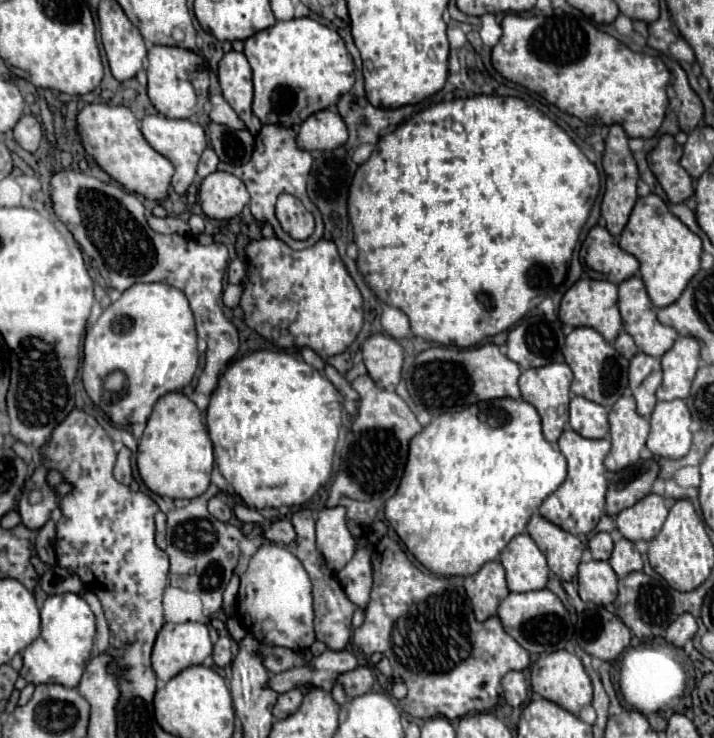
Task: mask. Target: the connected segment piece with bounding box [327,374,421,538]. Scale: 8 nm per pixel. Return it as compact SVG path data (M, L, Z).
M367 374L355 378L351 386L361 396L359 414L351 426L351 438L343 446L341 466L331 484L327 506L347 506L349 530L359 538L367 532L371 518L375 518L383 502L395 494L407 462L409 440L421 430L421 426L401 396L377 388Z

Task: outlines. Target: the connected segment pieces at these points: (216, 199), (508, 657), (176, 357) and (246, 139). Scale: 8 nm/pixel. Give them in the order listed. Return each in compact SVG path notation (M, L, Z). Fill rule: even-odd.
M213 172L201 182L199 202L205 216L215 220L229 220L241 214L249 202L249 192L237 176L227 172Z
M383 538L379 540L379 544L375 546L375 552L373 552L373 590L371 590L371 600L365 608L365 622L355 628L353 632L353 640L355 644L365 652L365 656L371 656L371 654L383 654L389 658L391 662L391 668L395 672L395 676L401 676L405 680L405 686L407 686L407 698L399 702L399 706L415 716L415 718L433 718L433 716L445 716L449 720L455 720L455 718L461 718L469 712L489 712L495 708L497 700L499 700L499 692L501 692L501 678L509 672L509 670L523 670L529 666L529 652L525 648L521 648L501 626L501 620L497 616L485 620L485 622L477 622L475 616L473 616L473 610L471 610L471 602L465 594L465 588L463 588L463 578L445 578L445 576L435 576L435 574L427 574L427 572L421 572L417 566L411 564L411 560L407 558L407 554L401 550L401 546L397 542L393 542L391 538Z
M135 284L87 328L81 368L83 386L93 404L119 426L145 422L153 404L167 392L183 390L195 370L197 334L193 312L185 294L173 286Z
M209 124L209 140L211 148L219 156L221 162L229 164L245 164L253 152L253 136L247 130L233 130L223 124Z

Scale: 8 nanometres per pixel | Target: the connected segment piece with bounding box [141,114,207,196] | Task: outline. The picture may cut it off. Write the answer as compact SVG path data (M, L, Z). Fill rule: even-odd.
M155 114L155 116L147 116L147 118L141 120L141 132L143 132L145 140L149 142L149 146L153 150L157 150L161 156L169 158L169 162L175 166L171 188L179 196L183 196L187 192L187 188L191 186L193 178L195 178L199 156L207 146L203 128L199 124L195 124L195 122L189 122L189 120L169 120L169 118L161 116L161 114Z

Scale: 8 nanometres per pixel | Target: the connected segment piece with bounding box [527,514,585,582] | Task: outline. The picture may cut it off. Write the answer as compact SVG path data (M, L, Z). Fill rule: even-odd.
M535 514L529 520L527 532L535 540L539 550L545 554L551 572L559 580L567 582L577 576L577 566L581 562L581 554L585 548L581 546L577 536L561 530L559 526L551 524L539 514Z

